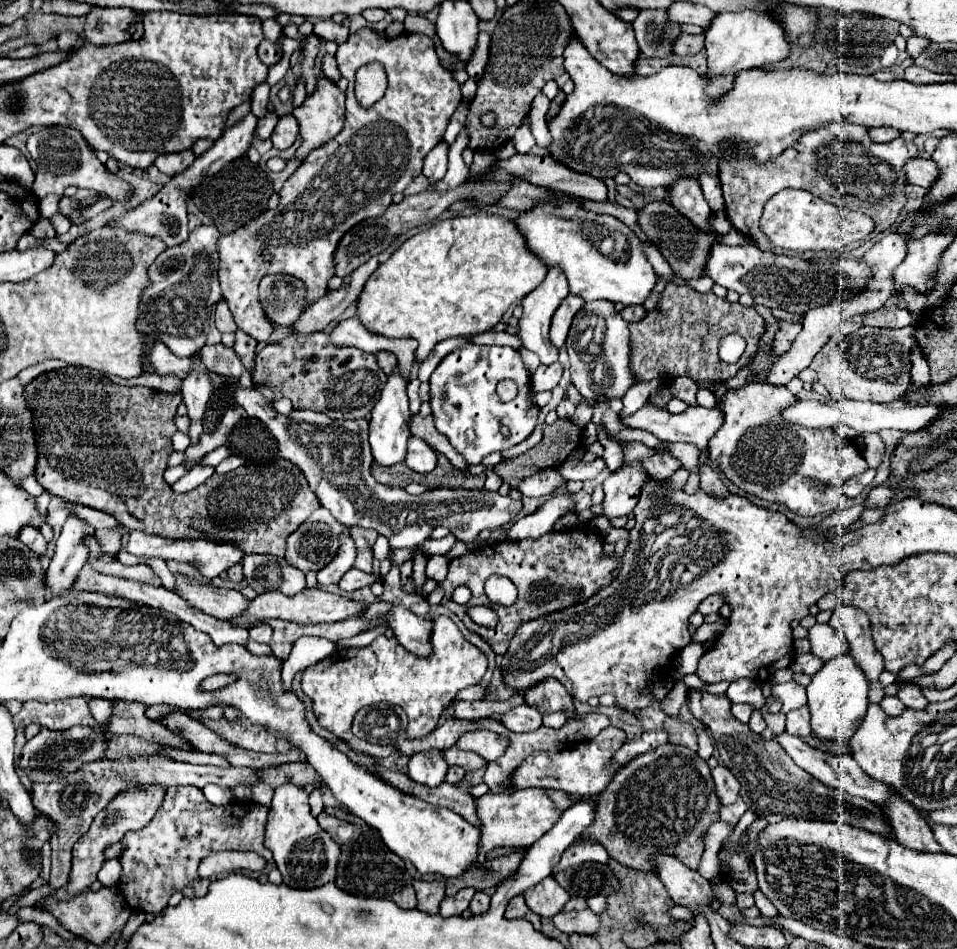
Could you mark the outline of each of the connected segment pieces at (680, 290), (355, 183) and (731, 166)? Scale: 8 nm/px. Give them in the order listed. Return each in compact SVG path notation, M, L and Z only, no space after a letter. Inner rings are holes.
M667 283L663 295L661 295L661 303L657 311L651 311L645 315L645 319L629 325L631 331L631 361L629 361L629 369L633 373L635 383L641 381L651 381L651 379L665 379L663 383L667 383L671 377L691 377L697 383L719 383L719 381L727 381L731 379L741 367L745 367L753 353L757 351L757 343L765 333L765 319L755 311L755 309L747 309L739 303L729 303L727 299L719 299L713 293L697 293L691 287L683 287L683 285L675 285L675 283ZM729 333L739 333L745 341L747 341L747 349L743 353L743 357L735 363L735 365L727 365L719 359L717 355L717 345L719 339L723 335Z
M363 29L355 35L349 35L349 39L339 45L337 61L339 61L341 75L349 79L349 87L347 87L349 103L347 103L343 129L331 141L327 141L325 145L321 145L319 149L315 149L303 159L301 167L287 179L285 185L289 187L283 187L277 209L265 211L263 215L249 221L249 225L237 229L235 233L221 235L217 243L219 257L221 257L219 283L223 289L223 297L233 313L237 327L245 331L249 337L253 337L255 341L265 343L275 329L273 321L267 319L265 309L259 301L259 281L265 275L287 273L303 281L307 295L311 295L307 297L309 303L315 303L317 299L321 299L327 293L327 281L335 275L333 261L335 261L335 249L341 237L363 219L385 213L385 209L391 205L393 195L403 191L421 173L425 155L433 149L433 145L437 145L443 139L449 117L461 103L459 83L453 79L451 71L441 67L439 57L433 49L433 41L427 35L403 33L395 39L389 39L389 37L379 37L369 29ZM369 61L379 61L385 65L389 87L385 91L385 97L367 109L357 103L353 95L353 83L355 83L355 71ZM351 103L357 103L357 109L353 109L353 113L349 113ZM261 249L269 249L269 253L273 255L271 263L261 259L259 255Z
M829 123L821 129L803 133L795 145L785 149L785 153L757 163L757 159L749 151L735 151L735 155L723 155L719 161L719 181L725 197L727 219L733 227L753 237L759 249L773 249L769 239L759 233L759 217L763 213L765 201L779 193L781 189L795 187L805 189L827 203L861 211L875 221L873 235L879 235L887 227L895 223L901 209L905 207L905 171L903 165L907 159L917 157L919 151L913 141L893 139L889 143L875 143L869 139L869 129L853 123Z

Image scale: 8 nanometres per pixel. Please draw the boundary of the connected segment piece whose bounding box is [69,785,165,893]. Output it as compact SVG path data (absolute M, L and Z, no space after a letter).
M145 785L141 791L133 789L127 793L119 793L117 797L111 799L111 803L95 817L89 831L73 847L73 867L71 867L71 875L69 875L69 893L83 893L89 889L89 885L97 879L97 873L105 863L105 855L103 855L105 849L111 847L113 843L121 841L121 837L127 831L143 829L151 821L155 811L161 807L163 797L165 797L165 787Z

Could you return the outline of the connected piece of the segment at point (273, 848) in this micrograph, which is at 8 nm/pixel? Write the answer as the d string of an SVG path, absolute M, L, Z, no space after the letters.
M285 783L275 789L275 797L269 809L267 831L265 831L265 847L273 853L277 869L283 875L283 883L297 889L315 889L329 881L335 881L339 845L331 839L327 831L323 831L317 819L309 811L309 795L305 789Z

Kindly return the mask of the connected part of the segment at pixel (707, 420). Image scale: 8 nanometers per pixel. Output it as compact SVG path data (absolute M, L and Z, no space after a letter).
M643 405L637 413L623 417L621 423L629 429L643 429L653 433L657 439L661 441L687 441L687 443L695 443L699 449L705 449L709 439L717 433L717 429L723 425L723 413L713 407L713 409L705 409L705 407L687 407L683 413L669 413L667 409L657 409L657 405Z

